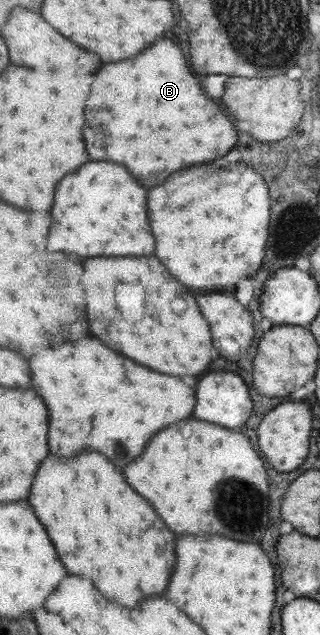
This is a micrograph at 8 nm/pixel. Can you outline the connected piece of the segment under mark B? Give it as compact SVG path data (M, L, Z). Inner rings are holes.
M155 40L133 58L103 64L95 74L91 94L85 100L83 140L89 160L121 164L143 188L157 186L163 178L183 166L221 158L235 144L235 138L233 124L223 116L215 102L203 96L199 80L189 72L181 50L171 40Z

